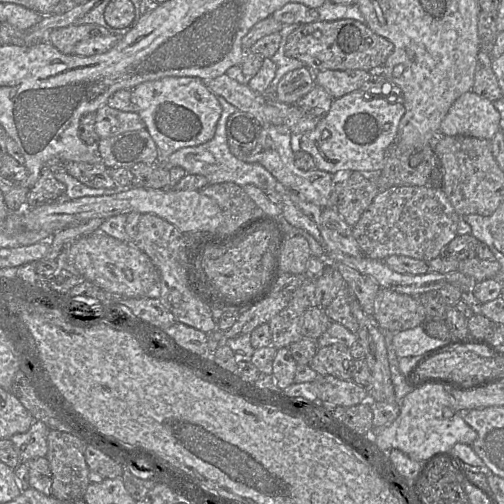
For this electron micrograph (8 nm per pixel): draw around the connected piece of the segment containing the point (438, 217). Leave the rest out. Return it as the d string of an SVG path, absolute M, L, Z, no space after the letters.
M392 186L380 190L352 227L352 233L363 255L369 258L384 261L389 256L401 255L429 262L441 255L444 248L458 235L458 222L461 218L440 186Z

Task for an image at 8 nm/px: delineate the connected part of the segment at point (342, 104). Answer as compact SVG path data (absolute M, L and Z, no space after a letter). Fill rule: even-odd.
M357 90L334 99L329 112L316 127L296 138L296 149L309 153L318 170L333 176L345 176L351 172L379 174L385 166L385 158L395 142L405 107L396 97L392 97L392 102L386 97L365 100L364 93Z

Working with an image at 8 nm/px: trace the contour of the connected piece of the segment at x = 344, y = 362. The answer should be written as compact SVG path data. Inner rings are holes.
M332 344L319 347L309 366L320 375L352 380L354 360L349 347L343 344Z

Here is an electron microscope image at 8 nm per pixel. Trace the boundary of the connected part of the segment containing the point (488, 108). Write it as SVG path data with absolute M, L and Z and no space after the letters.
M472 90L464 93L443 118L438 136L471 136L491 140L500 130L500 113L493 102Z

